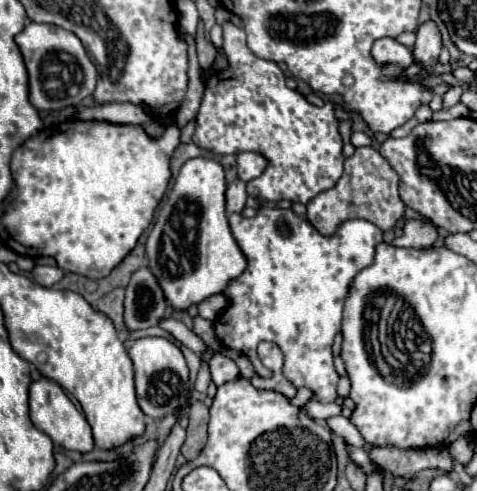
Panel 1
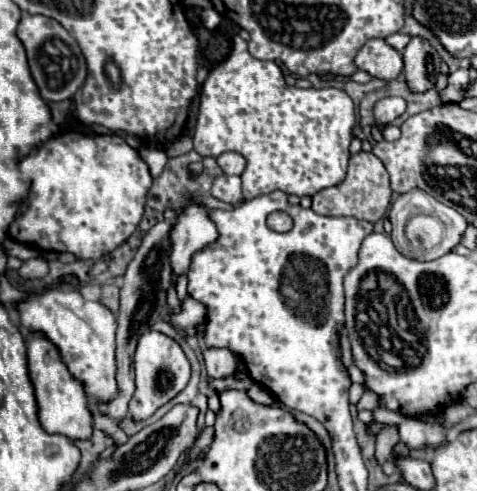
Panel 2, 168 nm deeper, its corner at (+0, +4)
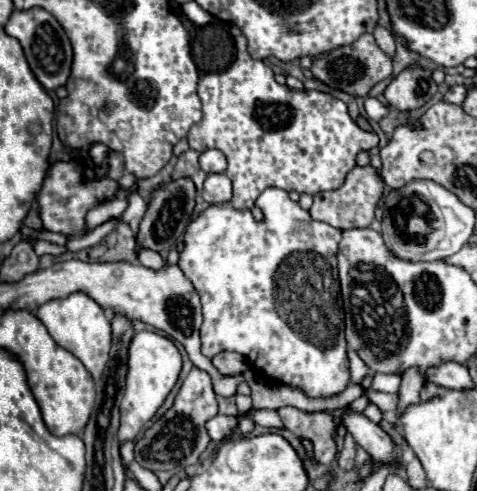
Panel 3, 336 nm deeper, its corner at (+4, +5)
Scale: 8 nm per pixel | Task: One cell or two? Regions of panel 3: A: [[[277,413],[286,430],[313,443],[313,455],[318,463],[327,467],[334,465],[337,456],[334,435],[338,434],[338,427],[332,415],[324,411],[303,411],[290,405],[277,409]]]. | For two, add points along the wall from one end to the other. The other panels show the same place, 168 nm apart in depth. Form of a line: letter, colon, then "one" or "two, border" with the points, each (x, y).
A: one

